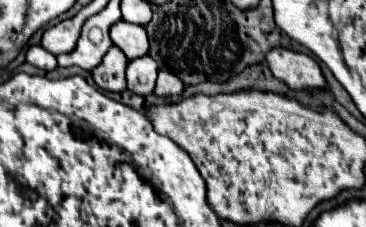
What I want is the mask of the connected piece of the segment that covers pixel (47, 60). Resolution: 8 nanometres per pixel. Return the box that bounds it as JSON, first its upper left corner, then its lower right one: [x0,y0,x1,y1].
[26,46,58,70]

